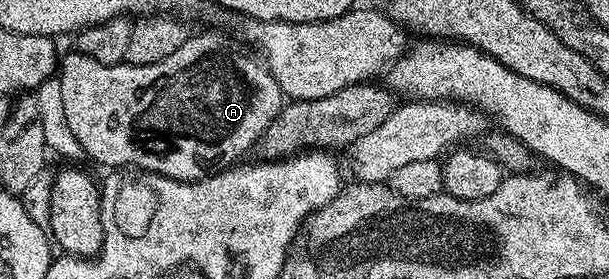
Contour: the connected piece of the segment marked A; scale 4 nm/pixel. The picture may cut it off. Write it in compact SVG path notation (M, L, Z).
M199 33L196 35L188 36L185 43L181 43L181 47L177 47L177 51L173 51L173 55L168 55L166 59L161 59L161 63L149 63L148 65L106 65L105 63L97 63L97 59L89 59L89 55L84 53L76 53L74 51L64 52L61 57L61 72L58 74L59 82L61 83L61 100L65 107L65 119L69 122L69 131L73 131L74 138L77 139L77 143L81 143L84 154L88 158L92 157L99 165L111 165L107 167L130 167L132 169L144 169L146 173L160 173L165 175L169 179L177 179L178 181L202 181L203 178L211 176L212 173L222 170L224 167L230 167L240 160L239 157L242 153L247 153L256 148L259 144L259 138L263 136L264 131L269 127L269 123L273 123L273 119L283 110L285 104L285 98L281 87L277 83L277 79L267 69L266 64L260 63L258 60L254 61L251 57L246 57L243 53L238 53L233 46L227 42L227 37L223 33Z

